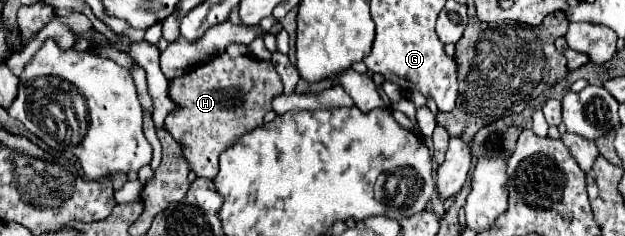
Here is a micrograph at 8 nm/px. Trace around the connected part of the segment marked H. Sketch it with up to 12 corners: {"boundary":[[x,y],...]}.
{"boundary":[[217,55],[169,81],[165,129],[189,169],[263,125],[283,91],[267,61]]}

